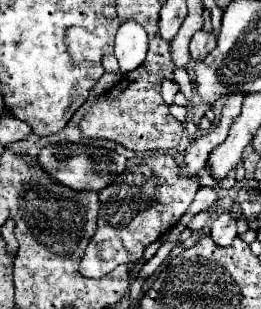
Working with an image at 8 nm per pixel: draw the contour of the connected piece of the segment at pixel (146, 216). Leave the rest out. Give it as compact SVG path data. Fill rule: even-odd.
M158 152L146 158L128 158L128 166L116 178L116 182L98 192L98 228L82 256L80 274L86 278L102 278L118 264L138 262L144 256L148 244L156 242L162 234L180 222L182 214L188 212L196 190L198 182L182 174L170 154Z

